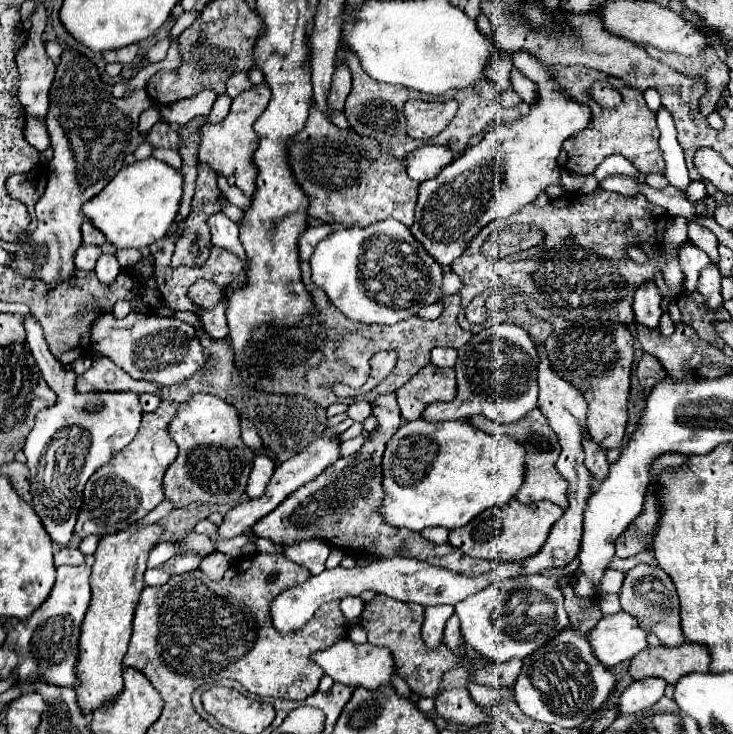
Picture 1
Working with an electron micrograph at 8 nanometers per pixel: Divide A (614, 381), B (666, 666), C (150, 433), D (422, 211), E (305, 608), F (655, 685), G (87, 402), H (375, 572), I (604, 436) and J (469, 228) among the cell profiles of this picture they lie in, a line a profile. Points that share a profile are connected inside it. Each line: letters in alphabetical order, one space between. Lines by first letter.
A I
B
C
D J
E H
F
G

